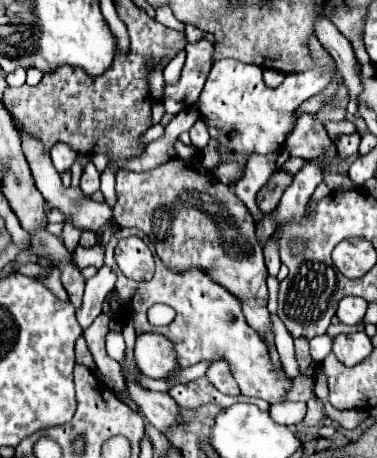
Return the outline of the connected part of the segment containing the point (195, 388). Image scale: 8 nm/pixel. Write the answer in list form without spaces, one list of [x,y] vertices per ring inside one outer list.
[[[205,377],[193,381],[193,383],[187,383],[187,385],[177,385],[169,391],[169,395],[177,401],[179,407],[189,409],[189,411],[195,411],[195,409],[199,409],[203,405],[211,405],[211,403],[219,405],[219,407],[231,407],[237,401],[245,401],[243,395],[239,395],[239,397],[223,395],[209,381],[205,381]]]

